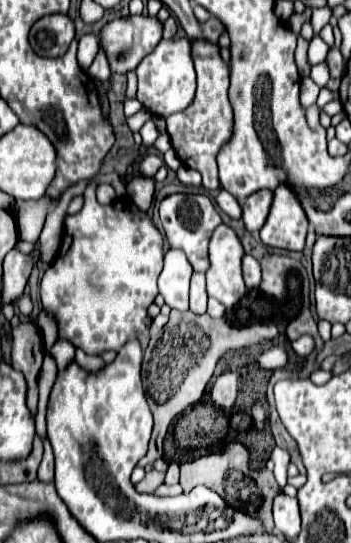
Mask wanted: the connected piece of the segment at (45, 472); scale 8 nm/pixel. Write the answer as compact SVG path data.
M44 440L44 458L38 470L38 480L42 482L52 482L54 480L54 454L52 454L52 446L48 440Z

